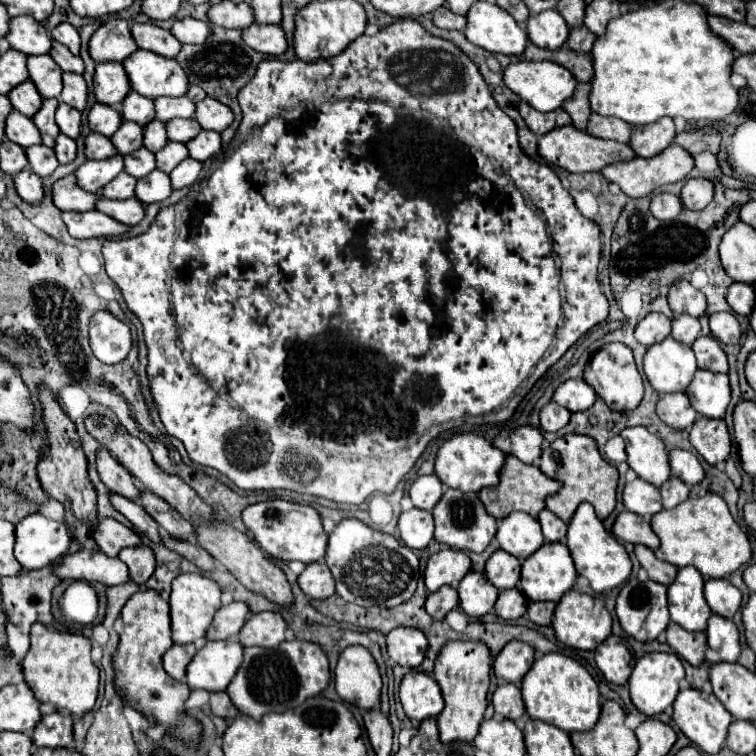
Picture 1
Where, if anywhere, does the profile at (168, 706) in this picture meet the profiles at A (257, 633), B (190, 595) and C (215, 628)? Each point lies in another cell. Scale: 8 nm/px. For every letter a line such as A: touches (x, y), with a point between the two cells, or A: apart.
A: apart
B: touches (170, 622)
C: apart

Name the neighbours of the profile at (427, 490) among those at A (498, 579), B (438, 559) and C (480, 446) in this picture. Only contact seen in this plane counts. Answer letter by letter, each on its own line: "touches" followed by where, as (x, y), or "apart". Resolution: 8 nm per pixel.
A: apart
B: apart
C: touches (439, 480)

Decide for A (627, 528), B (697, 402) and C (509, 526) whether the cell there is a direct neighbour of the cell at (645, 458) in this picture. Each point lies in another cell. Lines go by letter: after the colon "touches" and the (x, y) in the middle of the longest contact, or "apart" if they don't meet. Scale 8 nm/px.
A: apart
B: apart
C: apart

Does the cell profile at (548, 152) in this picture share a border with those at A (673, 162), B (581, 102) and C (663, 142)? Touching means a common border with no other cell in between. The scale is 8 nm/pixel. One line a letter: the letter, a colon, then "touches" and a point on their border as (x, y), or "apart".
A: touches (618, 161)
B: touches (577, 128)
C: touches (632, 148)

